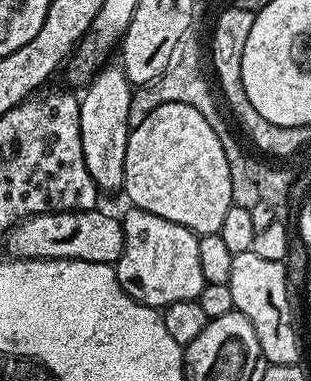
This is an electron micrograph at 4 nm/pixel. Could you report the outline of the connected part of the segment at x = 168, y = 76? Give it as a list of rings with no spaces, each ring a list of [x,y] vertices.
[[[189,41],[182,42],[181,46],[177,48],[177,51],[167,65],[167,69],[155,82],[140,84],[132,92],[130,97],[130,128],[139,126],[143,121],[143,117],[147,117],[147,113],[151,113],[151,109],[159,109],[159,105],[163,105],[164,103],[191,105],[195,109],[199,109],[199,113],[203,113],[203,117],[207,117],[207,121],[212,123],[215,133],[219,137],[219,145],[223,145],[223,153],[227,153],[227,165],[231,169],[231,197],[233,198],[233,206],[252,211],[253,206],[262,202],[262,200],[258,187],[254,186],[254,181],[247,173],[249,159],[244,149],[241,148],[240,141],[229,132],[228,125],[223,120],[217,119],[217,103],[213,100],[212,93],[209,92],[209,83],[205,80],[204,73],[201,72],[201,59],[197,56],[196,49],[189,44]]]

